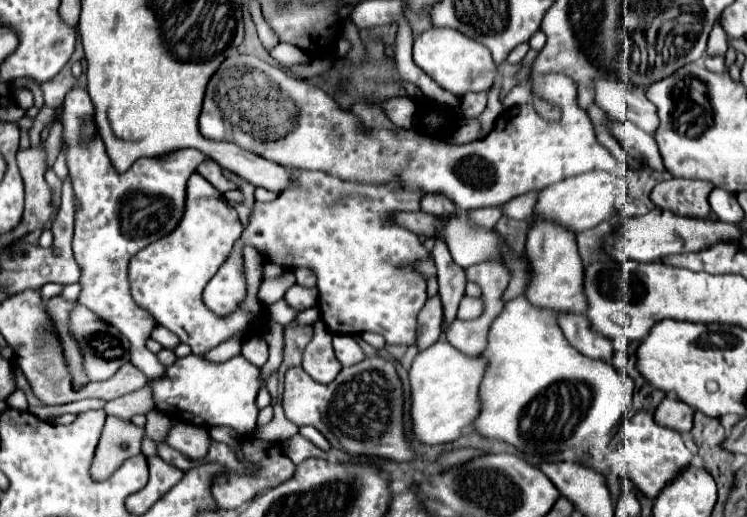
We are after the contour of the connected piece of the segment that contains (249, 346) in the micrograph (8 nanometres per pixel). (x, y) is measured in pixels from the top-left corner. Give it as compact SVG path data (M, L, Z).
M249 335L245 341L243 341L243 349L241 349L241 355L253 363L255 367L261 367L265 361L267 361L267 343L263 337L259 335Z

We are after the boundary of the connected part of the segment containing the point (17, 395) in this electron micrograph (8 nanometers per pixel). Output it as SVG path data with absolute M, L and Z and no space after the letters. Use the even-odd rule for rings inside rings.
M16 388L15 391L7 398L6 401L8 407L19 409L19 410L28 410L28 401L22 390Z

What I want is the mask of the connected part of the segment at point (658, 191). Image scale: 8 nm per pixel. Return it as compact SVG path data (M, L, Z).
M669 179L655 185L651 191L651 201L657 207L671 209L683 217L709 217L709 193L711 183L691 181L691 179Z

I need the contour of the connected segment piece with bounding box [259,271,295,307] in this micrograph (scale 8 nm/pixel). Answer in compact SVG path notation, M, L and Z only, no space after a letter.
M287 271L285 275L281 277L273 277L273 279L265 279L261 283L261 289L259 289L259 299L269 307L273 305L275 301L283 299L283 295L287 293L287 289L295 285L295 275L293 271Z

